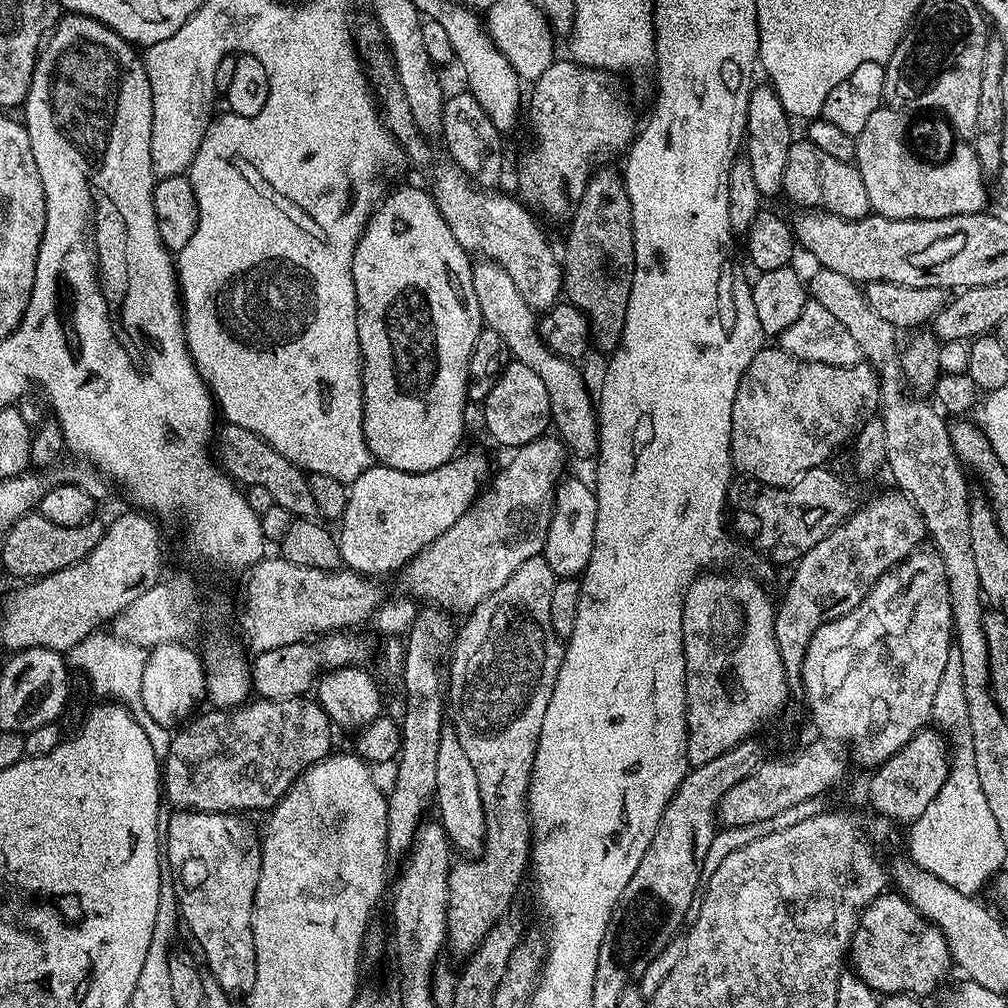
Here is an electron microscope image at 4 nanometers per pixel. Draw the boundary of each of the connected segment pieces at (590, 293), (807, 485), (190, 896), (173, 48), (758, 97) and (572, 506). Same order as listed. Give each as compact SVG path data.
M593 175L588 181L586 190L578 202L578 210L574 210L567 225L568 237L564 240L564 256L562 252L562 271L564 273L563 295L567 303L574 305L588 320L590 340L610 354L620 344L622 326L626 322L626 306L630 302L630 290L634 282L634 230L632 229L632 207L628 191L624 185L623 175Z
M828 466L811 468L787 488L775 488L747 478L733 479L726 505L731 531L766 559L795 565L858 507L855 494L830 469Z
M176 810L171 813L173 816L169 818L167 817L166 820L166 868L168 871L168 868L172 873L170 873L170 879L172 881L173 888L176 889L176 906L179 912L179 915L182 917L183 923L184 920L186 923L188 923L188 928L190 931L192 931L192 936L194 939L196 939L196 944L198 947L201 948L202 951L204 951L204 960L203 963L206 965L208 963L208 968L210 971L212 971L211 979L215 982L218 987L221 988L221 990L227 995L229 998L235 998L235 996L244 996L247 997L249 994L252 993L254 990L254 978L256 977L256 959L254 958L254 934L252 933L252 896L256 892L256 876L260 873L260 840L258 839L258 832L256 829L256 832L254 829L252 829L252 824L248 820L244 820L240 824L240 828L232 828L236 824L237 817L232 814L225 814L223 812L186 812L183 810Z
M172 36L147 47L143 61L154 102L150 158L152 159L152 169L156 171L157 177L185 175L188 167L194 162L194 158L202 146L202 138L206 134L208 125L214 119L212 102L217 95L214 86L215 71L218 70L222 58L226 56L225 52L212 52L212 48L208 48L208 44L172 44Z
M771 86L753 87L750 102L746 110L746 130L742 141L746 159L750 162L750 170L754 174L761 197L780 196L784 190L786 178L786 162L790 155L790 146L794 143L788 111L782 106L778 94Z
M563 479L556 487L555 506L542 553L557 579L575 579L584 572L593 549L594 525L597 521L595 491L580 480L568 479Z

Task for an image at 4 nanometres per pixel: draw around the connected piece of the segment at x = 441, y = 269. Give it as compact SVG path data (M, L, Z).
M400 188L397 192L391 192L389 191L383 197L382 203L364 228L352 263L358 342L360 343L360 359L364 365L364 437L375 463L403 472L429 472L457 455L459 448L456 447L464 436L464 407L469 407L470 404L468 367L470 354L474 350L474 342L478 340L478 313L472 281L473 261L469 253L465 252L462 246L458 246L458 238L450 234L450 226L446 226L435 200L425 189L423 192L420 188Z

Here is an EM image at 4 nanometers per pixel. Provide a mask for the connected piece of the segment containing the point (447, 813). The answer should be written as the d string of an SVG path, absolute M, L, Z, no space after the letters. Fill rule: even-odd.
M445 726L438 738L438 770L434 774L436 795L434 808L440 811L438 822L446 830L449 845L457 853L468 858L476 858L484 851L486 838L486 818L482 810L482 794L478 794L478 774L474 774L474 766L462 750L462 742L458 742L456 729Z

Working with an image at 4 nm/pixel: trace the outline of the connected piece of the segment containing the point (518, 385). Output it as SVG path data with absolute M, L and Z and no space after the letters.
M517 360L504 367L498 382L494 382L494 390L490 390L488 397L482 401L482 408L485 430L507 450L515 450L541 439L552 424L550 394L546 394L542 378L538 378L530 366L522 366L522 362Z

